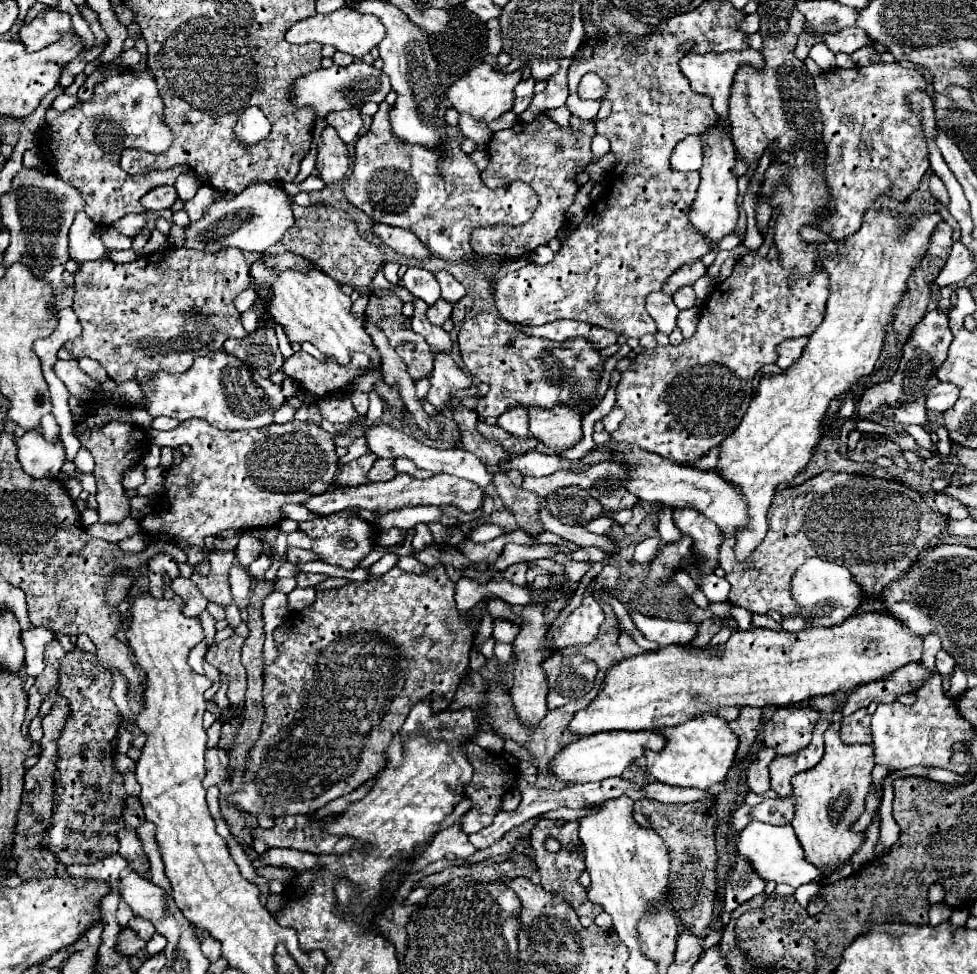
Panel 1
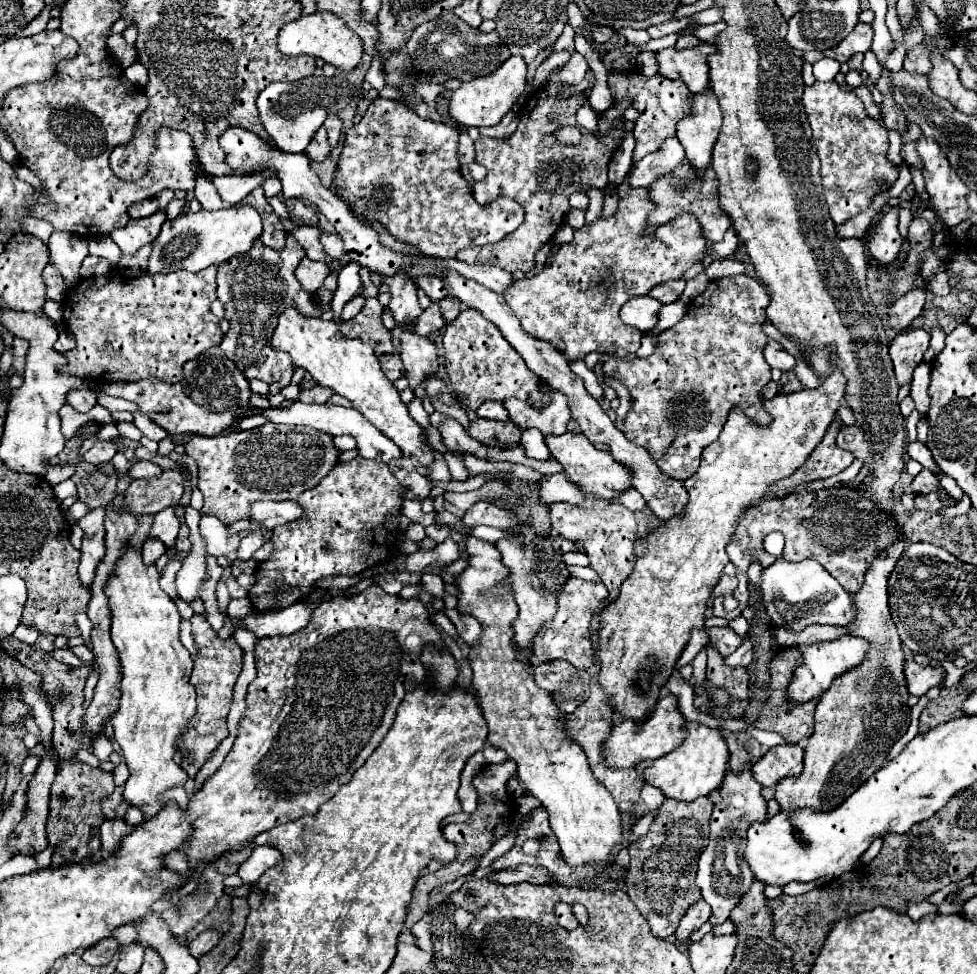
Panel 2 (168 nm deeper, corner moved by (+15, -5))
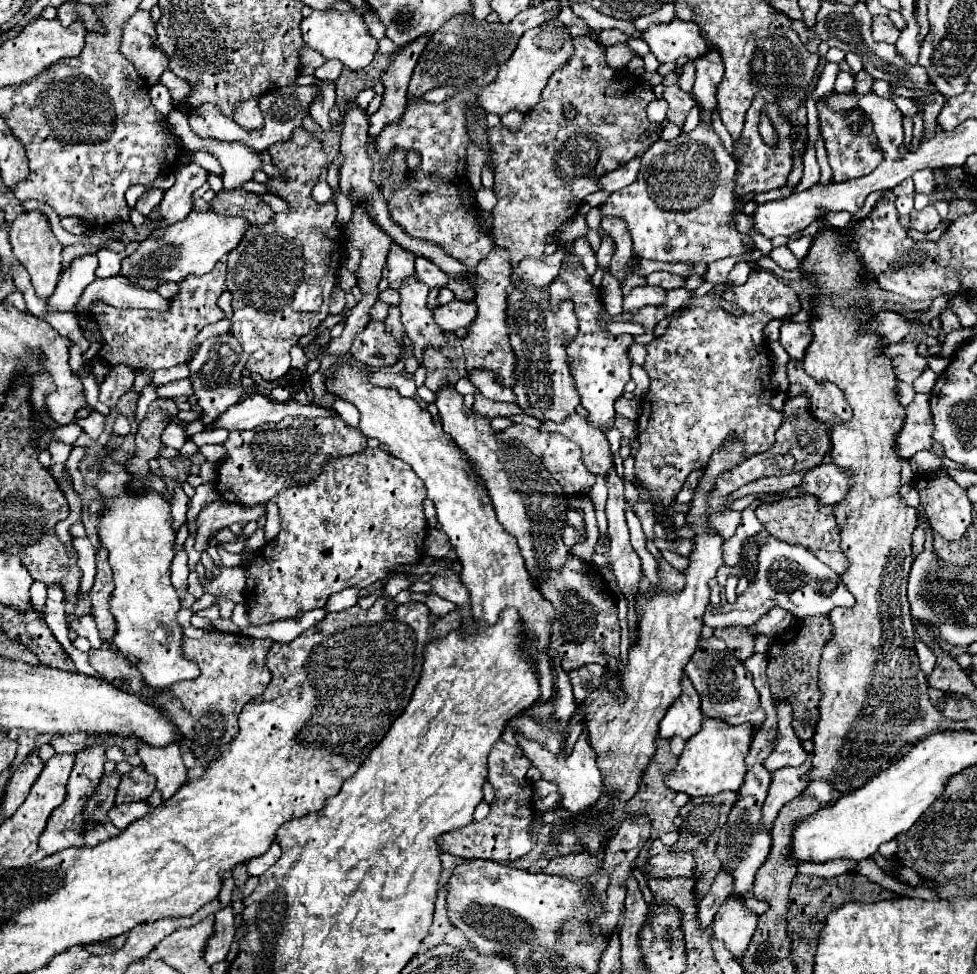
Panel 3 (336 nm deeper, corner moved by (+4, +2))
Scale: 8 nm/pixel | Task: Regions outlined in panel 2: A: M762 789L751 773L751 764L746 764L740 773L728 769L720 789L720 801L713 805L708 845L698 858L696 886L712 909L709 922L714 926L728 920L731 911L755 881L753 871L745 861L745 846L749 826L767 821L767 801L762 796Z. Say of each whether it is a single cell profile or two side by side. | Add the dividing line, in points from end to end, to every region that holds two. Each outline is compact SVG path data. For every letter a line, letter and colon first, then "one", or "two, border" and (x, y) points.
A: one

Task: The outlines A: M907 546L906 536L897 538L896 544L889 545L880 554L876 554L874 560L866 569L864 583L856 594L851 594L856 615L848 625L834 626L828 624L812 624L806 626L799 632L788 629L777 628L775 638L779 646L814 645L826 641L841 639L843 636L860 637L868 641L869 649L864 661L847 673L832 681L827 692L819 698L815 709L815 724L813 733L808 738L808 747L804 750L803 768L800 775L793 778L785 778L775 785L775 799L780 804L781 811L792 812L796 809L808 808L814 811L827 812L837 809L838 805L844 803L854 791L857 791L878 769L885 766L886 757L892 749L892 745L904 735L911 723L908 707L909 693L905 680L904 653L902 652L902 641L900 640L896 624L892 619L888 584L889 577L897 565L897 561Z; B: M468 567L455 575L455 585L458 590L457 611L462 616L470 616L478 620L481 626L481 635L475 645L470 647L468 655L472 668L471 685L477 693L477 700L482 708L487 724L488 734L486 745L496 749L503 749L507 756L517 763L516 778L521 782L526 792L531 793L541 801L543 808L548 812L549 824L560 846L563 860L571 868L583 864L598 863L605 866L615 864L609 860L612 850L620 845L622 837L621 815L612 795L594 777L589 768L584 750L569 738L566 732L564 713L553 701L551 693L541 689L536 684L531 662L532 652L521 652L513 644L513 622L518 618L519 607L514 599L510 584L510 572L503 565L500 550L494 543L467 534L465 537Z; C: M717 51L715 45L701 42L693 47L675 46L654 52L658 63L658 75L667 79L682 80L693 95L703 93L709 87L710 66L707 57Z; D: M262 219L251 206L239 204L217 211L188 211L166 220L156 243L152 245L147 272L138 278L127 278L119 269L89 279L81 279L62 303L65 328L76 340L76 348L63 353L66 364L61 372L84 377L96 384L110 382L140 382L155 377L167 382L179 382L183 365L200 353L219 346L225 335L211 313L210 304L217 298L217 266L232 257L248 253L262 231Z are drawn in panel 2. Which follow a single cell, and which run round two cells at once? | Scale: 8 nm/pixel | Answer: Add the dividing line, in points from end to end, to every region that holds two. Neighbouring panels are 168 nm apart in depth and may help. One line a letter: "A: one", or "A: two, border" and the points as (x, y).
A: one
B: one
C: one
D: two, border (216, 266), (211, 264), (199, 271), (179, 269), (166, 273), (146, 273)

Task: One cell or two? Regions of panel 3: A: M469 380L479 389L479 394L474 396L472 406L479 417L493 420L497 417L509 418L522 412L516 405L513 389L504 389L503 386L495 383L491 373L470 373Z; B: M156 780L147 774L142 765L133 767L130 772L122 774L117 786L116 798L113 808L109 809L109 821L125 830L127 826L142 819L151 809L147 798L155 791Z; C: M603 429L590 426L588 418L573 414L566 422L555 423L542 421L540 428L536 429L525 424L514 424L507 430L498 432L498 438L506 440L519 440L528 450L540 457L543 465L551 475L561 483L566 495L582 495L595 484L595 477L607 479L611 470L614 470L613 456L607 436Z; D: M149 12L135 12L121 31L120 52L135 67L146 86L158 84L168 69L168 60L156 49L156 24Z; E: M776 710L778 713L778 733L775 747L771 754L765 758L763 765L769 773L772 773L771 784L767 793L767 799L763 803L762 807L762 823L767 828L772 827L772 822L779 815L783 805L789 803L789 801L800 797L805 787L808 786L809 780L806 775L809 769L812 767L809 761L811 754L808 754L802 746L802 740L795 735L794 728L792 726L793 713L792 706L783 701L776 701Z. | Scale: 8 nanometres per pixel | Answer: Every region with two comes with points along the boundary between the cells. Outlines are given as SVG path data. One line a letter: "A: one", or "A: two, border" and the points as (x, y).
A: two, border (479, 393), (495, 401), (515, 403)
B: two, border (146, 801), (135, 800), (114, 805)
C: two, border (537, 429), (557, 431), (573, 441), (580, 450), (582, 463), (595, 476)
D: one
E: two, border (808, 760), (795, 766), (785, 766), (771, 772)

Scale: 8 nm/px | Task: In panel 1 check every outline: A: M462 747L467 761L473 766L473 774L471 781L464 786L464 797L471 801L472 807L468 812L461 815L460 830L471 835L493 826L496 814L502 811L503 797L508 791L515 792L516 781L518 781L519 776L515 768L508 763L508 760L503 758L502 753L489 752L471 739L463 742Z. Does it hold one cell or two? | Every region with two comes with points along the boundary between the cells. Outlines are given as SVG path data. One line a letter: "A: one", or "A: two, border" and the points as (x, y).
A: one

